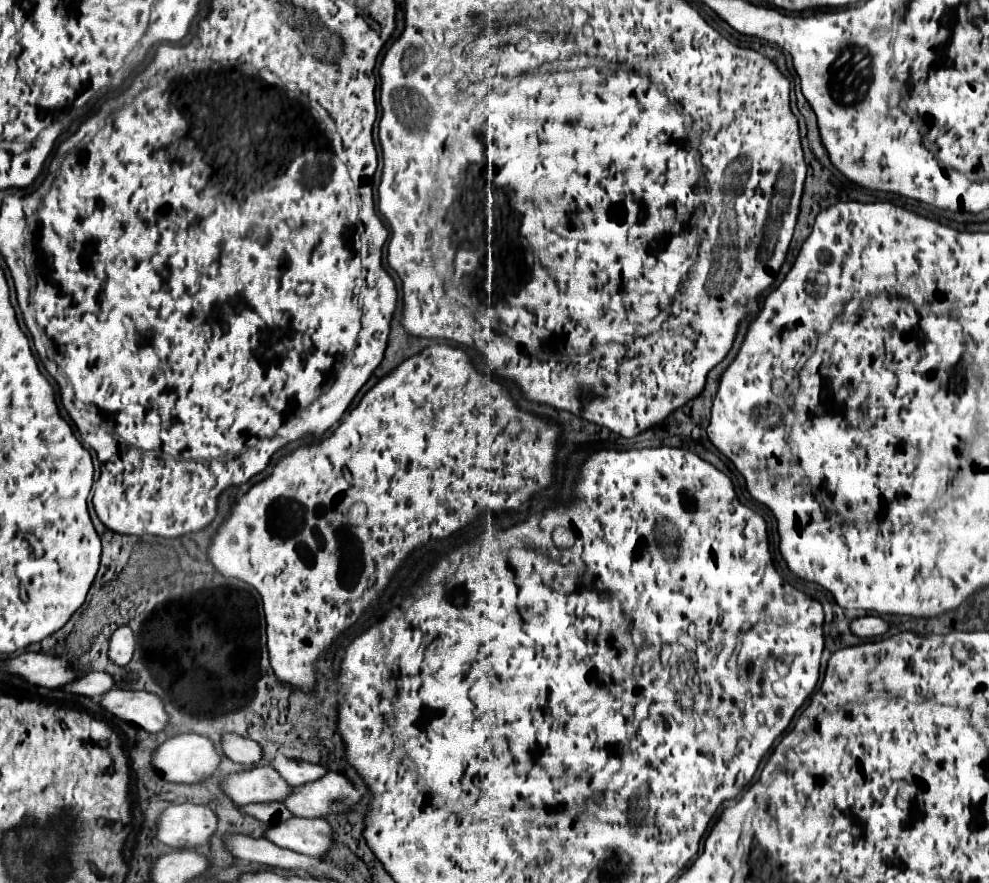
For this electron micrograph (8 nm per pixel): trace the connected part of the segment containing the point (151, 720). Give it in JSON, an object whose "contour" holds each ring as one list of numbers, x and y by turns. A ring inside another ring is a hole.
{"contour":[[111,689,99,697,99,705,119,721,135,723,149,733,157,733,167,725,163,701,153,693]]}

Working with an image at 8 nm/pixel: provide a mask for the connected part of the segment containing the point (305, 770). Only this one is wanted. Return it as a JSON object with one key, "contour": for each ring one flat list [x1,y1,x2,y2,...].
{"contour":[[277,755,273,761,269,761,269,767,273,767,281,775,281,779,289,781,289,785,293,785,293,787,315,781,327,773,327,769,321,765,305,763,299,759,287,759,283,755]]}

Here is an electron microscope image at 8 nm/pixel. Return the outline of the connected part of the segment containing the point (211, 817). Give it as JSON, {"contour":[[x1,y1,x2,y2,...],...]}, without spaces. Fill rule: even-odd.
{"contour":[[183,803,167,807,157,819,155,837,173,849,191,849,207,843,217,829,217,815,207,805]]}

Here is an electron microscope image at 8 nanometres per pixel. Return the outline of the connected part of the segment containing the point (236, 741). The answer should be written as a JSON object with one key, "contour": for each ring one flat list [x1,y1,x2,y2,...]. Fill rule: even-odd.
{"contour":[[233,733,223,735,219,749,225,757,229,757,241,765,259,765,263,759,261,747,255,741,245,739,241,735,233,735]]}

